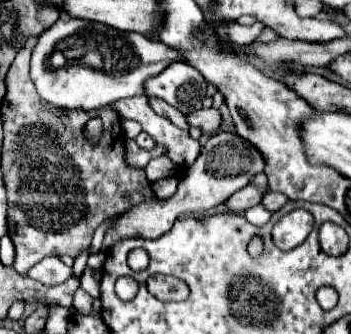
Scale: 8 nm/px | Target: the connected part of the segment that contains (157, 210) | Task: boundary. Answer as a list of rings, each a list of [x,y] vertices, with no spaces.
[[[216,132],[216,136],[212,136],[204,144],[196,162],[180,178],[178,192],[168,200],[150,200],[150,202],[144,202],[144,204],[132,208],[130,212],[118,216],[114,228],[108,230],[108,234],[104,238],[102,250],[106,252],[116,242],[130,238],[130,236],[158,238],[164,232],[168,232],[172,228],[174,220],[180,218],[182,214],[200,214],[200,212],[220,206],[234,192],[244,188],[262,170],[264,170],[264,158],[248,140],[242,140],[238,134],[232,134],[232,132]]]

